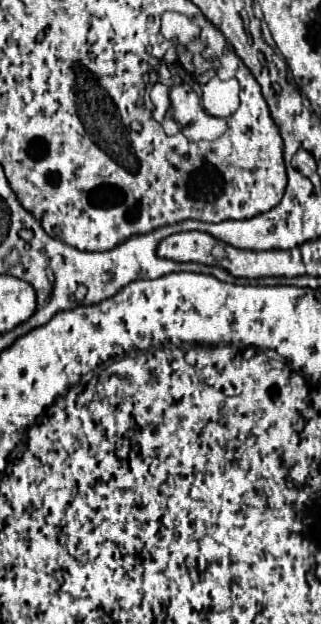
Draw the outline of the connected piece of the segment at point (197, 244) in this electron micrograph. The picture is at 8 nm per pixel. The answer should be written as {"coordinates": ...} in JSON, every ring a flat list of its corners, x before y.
{"coordinates":[[185,231,185,233,175,233,159,243,157,253,165,259,187,263,205,263,213,265,213,243,219,243,213,235,201,233,201,231]]}

